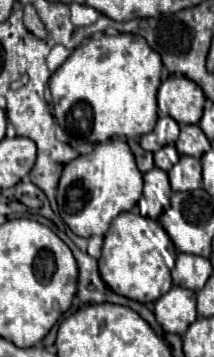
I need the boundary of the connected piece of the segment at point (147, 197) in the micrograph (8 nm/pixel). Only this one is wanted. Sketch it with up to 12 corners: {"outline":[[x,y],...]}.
{"outline":[[168,173],[143,175],[139,212],[157,219],[170,205]]}

